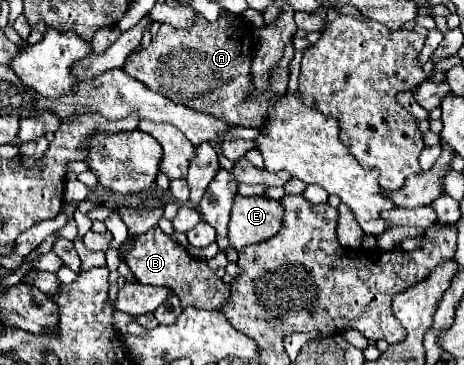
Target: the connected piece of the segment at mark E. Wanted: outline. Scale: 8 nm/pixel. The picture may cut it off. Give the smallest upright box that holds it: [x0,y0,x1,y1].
[229,196,283,250]

